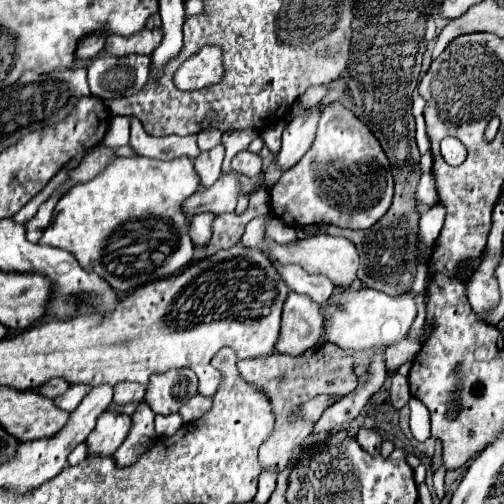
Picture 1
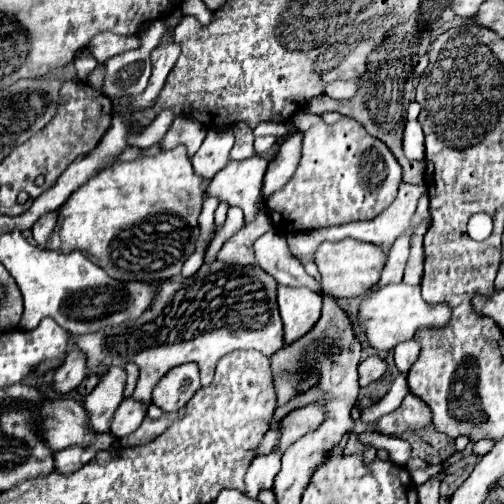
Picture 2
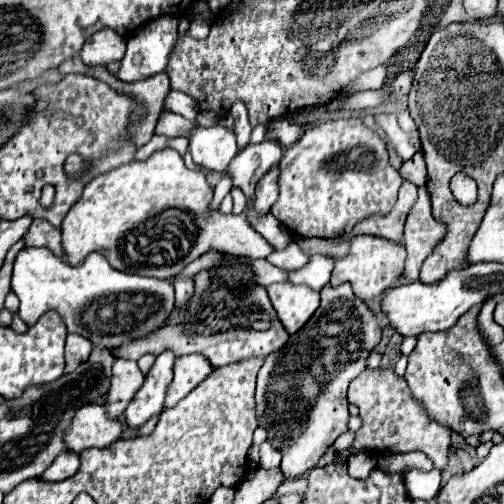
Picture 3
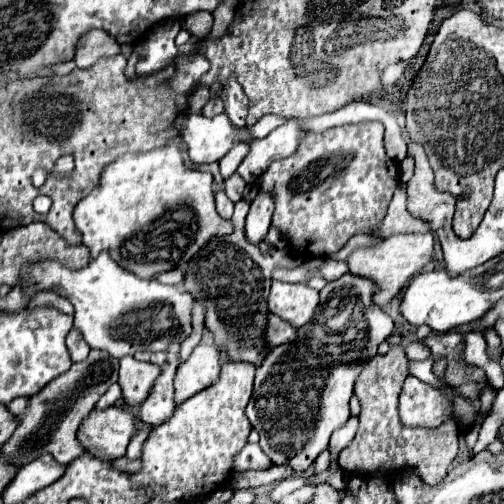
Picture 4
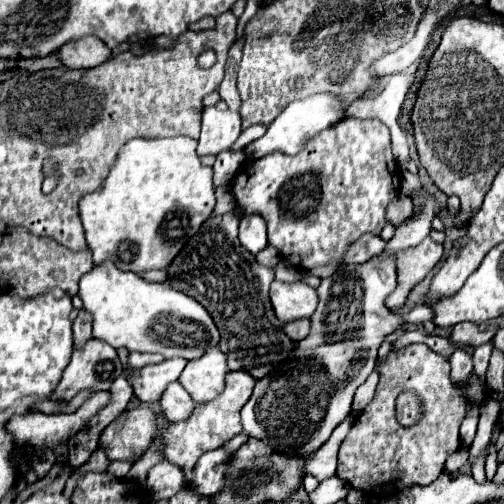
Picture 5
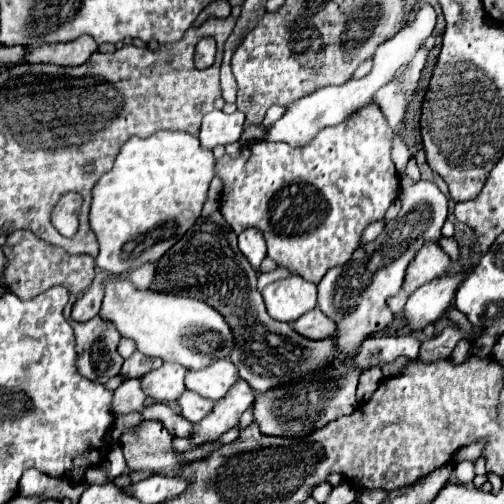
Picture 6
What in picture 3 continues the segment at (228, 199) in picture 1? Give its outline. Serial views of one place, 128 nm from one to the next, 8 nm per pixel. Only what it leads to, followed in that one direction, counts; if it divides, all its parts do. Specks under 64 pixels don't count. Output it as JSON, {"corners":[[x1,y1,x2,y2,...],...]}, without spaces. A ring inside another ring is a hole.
{"corners":[[264,140,260,144,250,144,232,158,232,162,224,170,224,174,230,176,234,188,240,188,246,198,254,200,256,182,276,162,280,162,282,154,284,154,282,146,272,142,272,140],[250,208,246,220,248,220,248,224,250,224,256,232,260,232,276,250,282,250,282,248,288,246,288,242,290,242,288,232,282,230,280,222,278,222,272,214,256,214,254,208]]}

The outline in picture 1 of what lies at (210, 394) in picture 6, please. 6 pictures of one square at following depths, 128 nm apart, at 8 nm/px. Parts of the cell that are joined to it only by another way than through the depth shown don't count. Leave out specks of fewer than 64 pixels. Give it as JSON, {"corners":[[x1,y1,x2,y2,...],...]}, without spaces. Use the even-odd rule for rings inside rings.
{"corners":[[172,368,152,376,144,400,148,400,154,414,168,416,176,412,196,394,196,374,188,368]]}

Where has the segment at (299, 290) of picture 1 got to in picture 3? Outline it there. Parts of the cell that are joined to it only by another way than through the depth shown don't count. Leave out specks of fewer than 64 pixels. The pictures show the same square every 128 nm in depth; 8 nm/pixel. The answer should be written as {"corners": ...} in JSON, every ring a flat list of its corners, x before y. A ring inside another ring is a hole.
{"corners":[[158,150,144,162,128,162,110,172,94,176,90,184,84,186,80,200,66,214,62,230,62,248,68,264,80,264,90,252,100,252,104,258,110,256,112,268,120,272,132,272,138,276,152,276,170,280,180,274,192,260,206,254,210,248,228,252,232,256,250,256,250,258,268,258,274,248,264,240,254,228,246,224,246,216,222,214,210,210,212,188,206,182,204,172,194,172,184,166,182,156,176,150],[316,254,304,268,288,272,288,282,306,284,306,286,310,286,314,290,320,290,322,286,328,284,332,266,334,266,332,258,324,258,322,254]]}

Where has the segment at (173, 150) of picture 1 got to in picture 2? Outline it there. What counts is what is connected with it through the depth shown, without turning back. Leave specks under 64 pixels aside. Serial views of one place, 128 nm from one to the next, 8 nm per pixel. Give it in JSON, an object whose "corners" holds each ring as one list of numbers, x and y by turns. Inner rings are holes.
{"corners":[[178,118,170,126,168,134,160,140,160,146,162,146,162,150,172,150,172,148,184,144,188,148,188,156,192,158,196,154,196,150,200,148,202,140,204,140,202,124,196,124,196,122,188,120,188,118,184,118,184,120]]}

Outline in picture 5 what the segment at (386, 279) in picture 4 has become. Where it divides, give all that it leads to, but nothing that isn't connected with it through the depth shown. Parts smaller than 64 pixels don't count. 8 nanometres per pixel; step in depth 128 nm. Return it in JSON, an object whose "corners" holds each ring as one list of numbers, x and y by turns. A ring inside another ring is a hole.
{"corners":[[424,238,418,246,396,252,396,274,398,284,396,290,386,298,386,306,390,310,398,310,404,306,408,292,440,262,444,250,442,244,432,238]]}

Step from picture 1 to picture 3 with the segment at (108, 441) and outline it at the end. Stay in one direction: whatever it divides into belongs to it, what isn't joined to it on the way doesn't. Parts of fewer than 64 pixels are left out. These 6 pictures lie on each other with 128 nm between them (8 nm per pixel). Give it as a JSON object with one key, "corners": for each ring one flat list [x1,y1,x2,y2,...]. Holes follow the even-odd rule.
{"corners":[[164,352,156,358,154,366,144,378,144,384,140,392,132,398,132,404,124,410,124,422,130,428,140,428,150,416,160,414,164,410,164,396,166,388,172,382,172,366,174,366,174,354]]}

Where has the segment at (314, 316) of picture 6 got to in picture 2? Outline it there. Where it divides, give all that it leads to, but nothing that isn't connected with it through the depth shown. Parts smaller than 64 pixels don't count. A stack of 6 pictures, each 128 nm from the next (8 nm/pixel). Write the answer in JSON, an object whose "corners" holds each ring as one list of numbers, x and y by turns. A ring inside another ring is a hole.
{"corners":[[214,260,212,264,202,264,190,278,160,284,152,308,136,324,120,324,112,332,94,332,92,336,70,334,64,356,72,348,80,348,86,356,88,372,98,376,104,376,100,368,108,370,134,362,140,370,134,396,144,400,144,404,152,404,152,388,174,366,186,362,198,364,202,386,208,386,214,378,216,362,230,350,254,348,270,358,284,348,276,288,276,280,260,266,238,266]]}

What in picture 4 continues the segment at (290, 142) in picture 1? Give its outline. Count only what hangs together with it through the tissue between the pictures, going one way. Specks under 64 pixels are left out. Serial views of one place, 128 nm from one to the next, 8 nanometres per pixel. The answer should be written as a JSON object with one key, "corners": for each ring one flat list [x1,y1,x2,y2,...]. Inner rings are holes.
{"corners":[[260,188,258,196,250,204,250,212,246,216,246,238,248,238,248,242,258,244,264,240,264,236,270,228,272,212,274,212,274,200,272,200,272,196,268,196,268,192,264,192]]}

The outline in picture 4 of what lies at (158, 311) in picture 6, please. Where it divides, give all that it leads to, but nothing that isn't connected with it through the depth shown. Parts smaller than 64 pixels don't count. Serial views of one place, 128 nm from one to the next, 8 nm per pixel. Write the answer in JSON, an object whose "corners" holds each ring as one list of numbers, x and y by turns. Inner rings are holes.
{"corners":[[100,252,98,258,90,260,90,264,80,270,64,268,62,264,52,262,52,260,38,260,38,262,24,264,20,288,28,298,32,298,36,292,42,292,42,290,56,290,60,296,70,300,74,306,74,328,84,336,84,340,88,342,90,348,106,350,114,358,134,356,136,352,142,352,142,350,152,350,152,352,166,350,174,336,180,336,184,340,192,330,190,310,192,310,194,300,190,294,180,292,176,286,160,284,154,278,146,280,146,278,132,276,132,272,120,268,108,256,108,252]]}

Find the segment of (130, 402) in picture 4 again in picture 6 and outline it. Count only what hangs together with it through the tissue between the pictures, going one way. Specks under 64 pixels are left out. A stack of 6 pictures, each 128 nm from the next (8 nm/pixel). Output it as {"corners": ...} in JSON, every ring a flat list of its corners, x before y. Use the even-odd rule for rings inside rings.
{"corners":[[164,362,158,370,152,370,140,378,142,390,146,396,154,398,156,402,164,400,178,400,184,392,184,376,186,368,176,362]]}

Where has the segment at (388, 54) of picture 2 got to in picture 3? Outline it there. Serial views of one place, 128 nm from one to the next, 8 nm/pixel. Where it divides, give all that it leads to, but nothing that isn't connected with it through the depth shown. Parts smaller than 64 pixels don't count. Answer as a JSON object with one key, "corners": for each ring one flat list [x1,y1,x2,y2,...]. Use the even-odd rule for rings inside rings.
{"corners":[[408,160,408,162,404,162,402,168,400,168,400,174,402,174,404,180,414,182,416,186,426,184,426,164,424,164,424,160]]}

